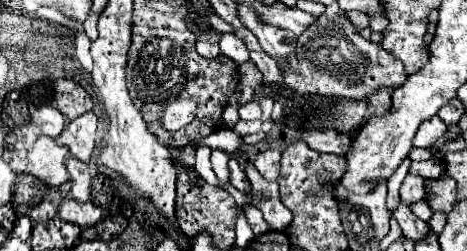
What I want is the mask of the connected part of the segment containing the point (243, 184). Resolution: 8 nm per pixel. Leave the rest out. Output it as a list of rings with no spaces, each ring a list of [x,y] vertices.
[[[229,165],[229,183],[231,183],[235,189],[239,189],[239,191],[243,191],[245,195],[251,197],[249,183],[245,181],[245,173],[239,169],[239,165]]]

